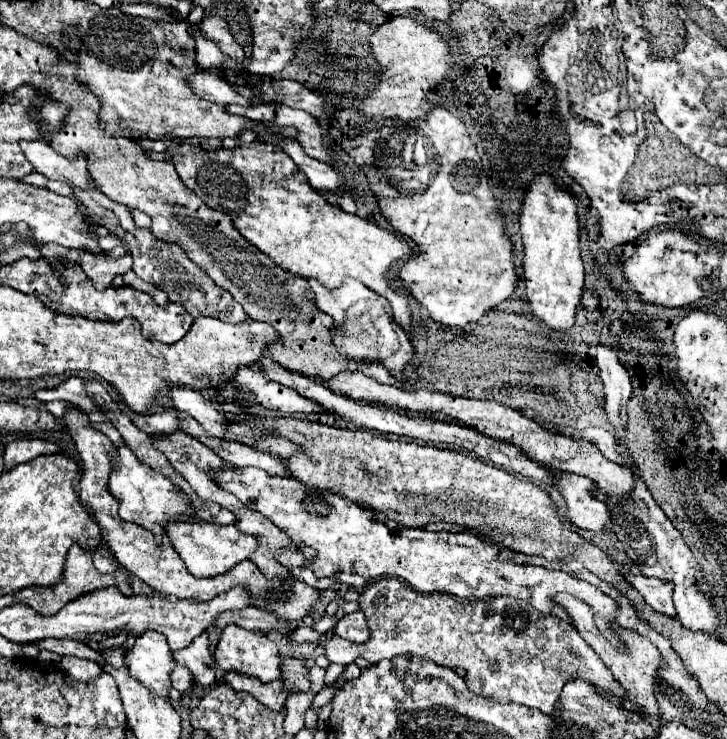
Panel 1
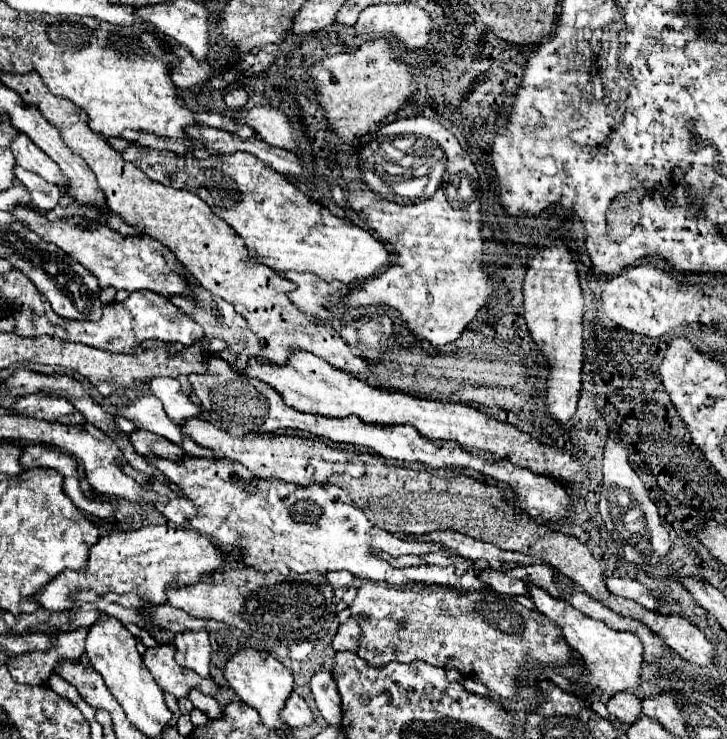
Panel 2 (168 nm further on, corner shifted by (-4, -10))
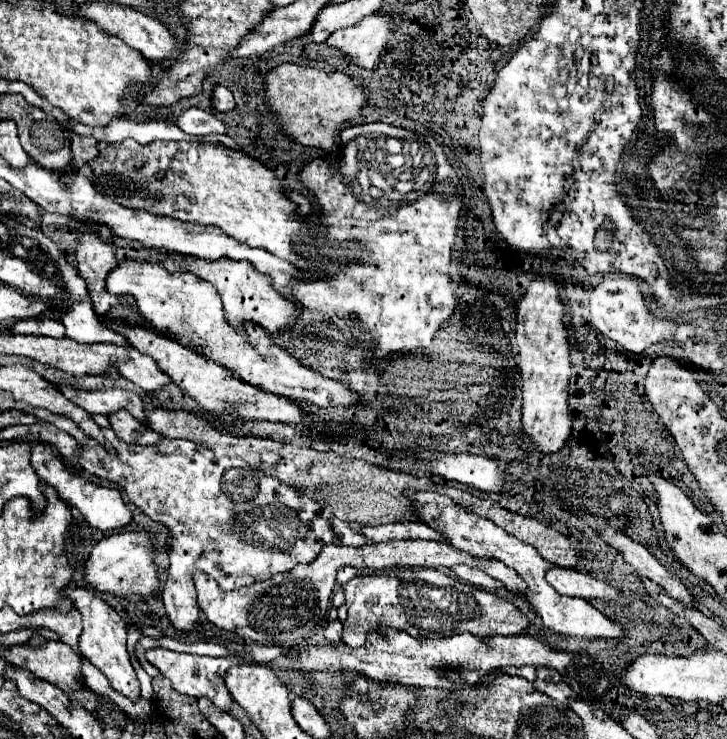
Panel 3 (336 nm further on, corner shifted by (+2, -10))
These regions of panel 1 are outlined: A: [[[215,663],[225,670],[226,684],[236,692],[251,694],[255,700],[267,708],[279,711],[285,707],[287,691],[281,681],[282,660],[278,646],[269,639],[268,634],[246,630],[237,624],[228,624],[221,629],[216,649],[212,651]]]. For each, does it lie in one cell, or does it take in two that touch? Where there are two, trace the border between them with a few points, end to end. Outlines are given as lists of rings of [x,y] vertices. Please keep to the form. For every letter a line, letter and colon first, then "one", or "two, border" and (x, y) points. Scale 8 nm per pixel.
A: two, border (226, 671), (231, 669), (247, 675), (254, 675), (262, 681), (280, 679)

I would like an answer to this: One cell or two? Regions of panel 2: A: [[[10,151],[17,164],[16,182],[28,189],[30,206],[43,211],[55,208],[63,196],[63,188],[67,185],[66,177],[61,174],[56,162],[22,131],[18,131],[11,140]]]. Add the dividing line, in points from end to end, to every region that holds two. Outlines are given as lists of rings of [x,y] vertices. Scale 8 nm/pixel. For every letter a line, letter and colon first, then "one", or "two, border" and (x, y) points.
A: two, border (17, 167), (20, 166), (37, 173), (62, 189)

